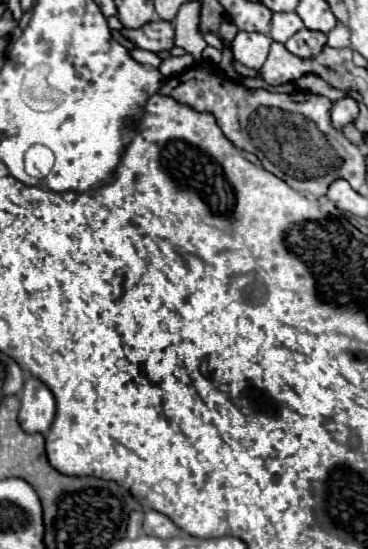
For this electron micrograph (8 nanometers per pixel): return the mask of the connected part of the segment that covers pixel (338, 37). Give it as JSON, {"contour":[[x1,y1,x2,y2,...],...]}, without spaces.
{"contour":[[338,22,328,34,327,45,333,48,344,48,350,46,350,44,350,28,346,28,346,24]]}

